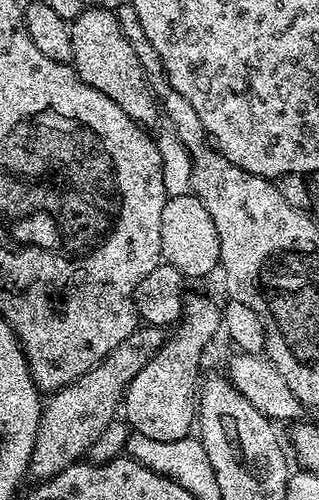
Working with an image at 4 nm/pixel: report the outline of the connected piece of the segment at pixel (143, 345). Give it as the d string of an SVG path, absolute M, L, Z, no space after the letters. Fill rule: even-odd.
M140 325L137 326L137 329L134 330L131 335L130 339L123 340L122 343L118 345L108 356L104 357L103 360L99 362L94 368L86 373L86 375L80 376L77 380L74 381L73 384L68 384L65 388L56 390L55 393L51 394L43 409L41 410L39 425L38 425L38 435L35 439L34 451L31 453L31 463L29 465L29 476L34 477L36 481L41 480L48 480L52 478L56 474L60 474L66 467L77 464L83 457L81 457L88 449L92 448L98 441L98 439L103 435L104 431L107 429L108 425L111 423L115 413L119 412L122 400L123 400L123 393L128 387L129 383L131 383L134 379L135 375L138 375L138 371L145 366L147 361L151 360L151 358L161 350L164 346L165 342L167 341L168 333L167 330L163 326L155 326L155 325Z

